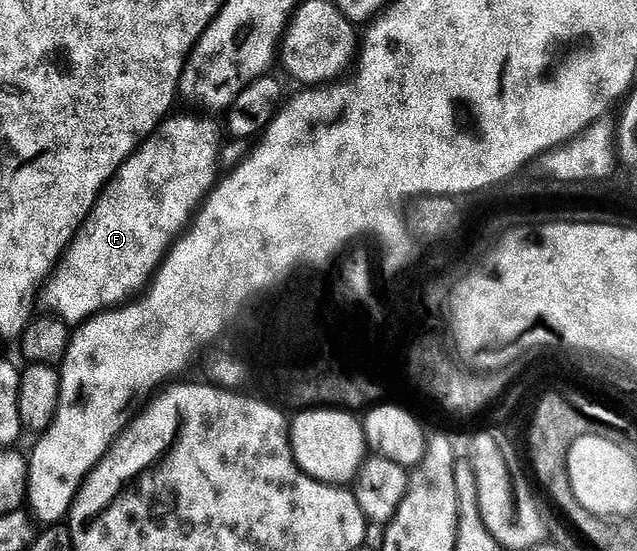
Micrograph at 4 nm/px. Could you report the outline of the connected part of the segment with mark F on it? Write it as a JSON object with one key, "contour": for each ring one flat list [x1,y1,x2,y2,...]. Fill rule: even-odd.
{"contour":[[177,114,169,115,168,119,165,120,164,123,137,148,134,155,122,165,120,171,116,174,115,180,105,189,104,195,97,203,96,211,90,218,91,222,77,235,76,239,72,241,72,247,69,248,66,253,66,261,63,263,62,269,51,281,50,289,52,288,52,304,56,307,53,308,55,315,67,322,69,326,79,326,83,324,85,320,91,320,93,316,99,316,101,312,106,312,123,305,125,302,131,301,137,294,143,293,145,289,149,287,150,281,155,277,156,273,159,272,160,265,163,264,164,257,168,255,172,245,176,243,181,233,189,227,190,221,195,217,198,209,203,205,204,201,208,199,212,189,216,187,218,183,216,163,220,160,221,125,219,128,208,116,176,115]]}

